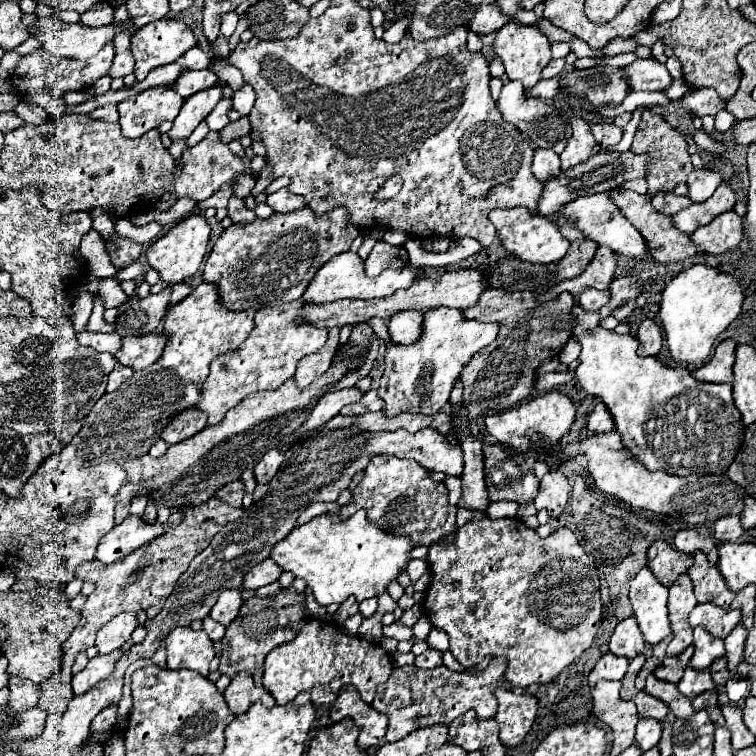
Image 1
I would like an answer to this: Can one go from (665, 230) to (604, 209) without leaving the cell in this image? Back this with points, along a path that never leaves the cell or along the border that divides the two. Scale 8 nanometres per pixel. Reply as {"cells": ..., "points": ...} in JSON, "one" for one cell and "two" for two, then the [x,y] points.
{"cells":"two","points":[[608,193],[610,200],[616,205],[616,208],[640,232],[652,255]]}

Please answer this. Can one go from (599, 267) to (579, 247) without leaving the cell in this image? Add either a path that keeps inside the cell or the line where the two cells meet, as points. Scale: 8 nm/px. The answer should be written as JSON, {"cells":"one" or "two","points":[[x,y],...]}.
{"cells":"two","points":[[553,285],[562,282],[562,280],[580,276],[596,255],[599,246]]}

